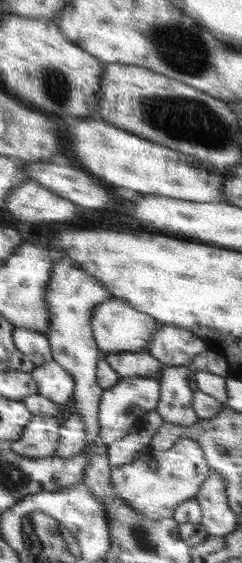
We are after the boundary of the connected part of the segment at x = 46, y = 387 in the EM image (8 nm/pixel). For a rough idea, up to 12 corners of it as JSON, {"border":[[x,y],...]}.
{"border":[[51,361],[31,374],[39,395],[64,404],[73,398],[75,381]]}

